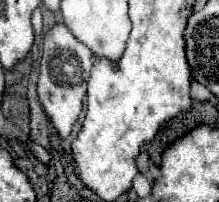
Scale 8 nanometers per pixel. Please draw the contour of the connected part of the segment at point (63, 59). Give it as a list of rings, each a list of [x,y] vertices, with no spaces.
[[[55,24],[45,32],[37,92],[39,92],[39,100],[43,104],[45,114],[53,120],[53,126],[59,130],[61,138],[69,136],[71,126],[81,114],[91,66],[93,66],[91,50],[85,44],[81,44],[63,24]]]

